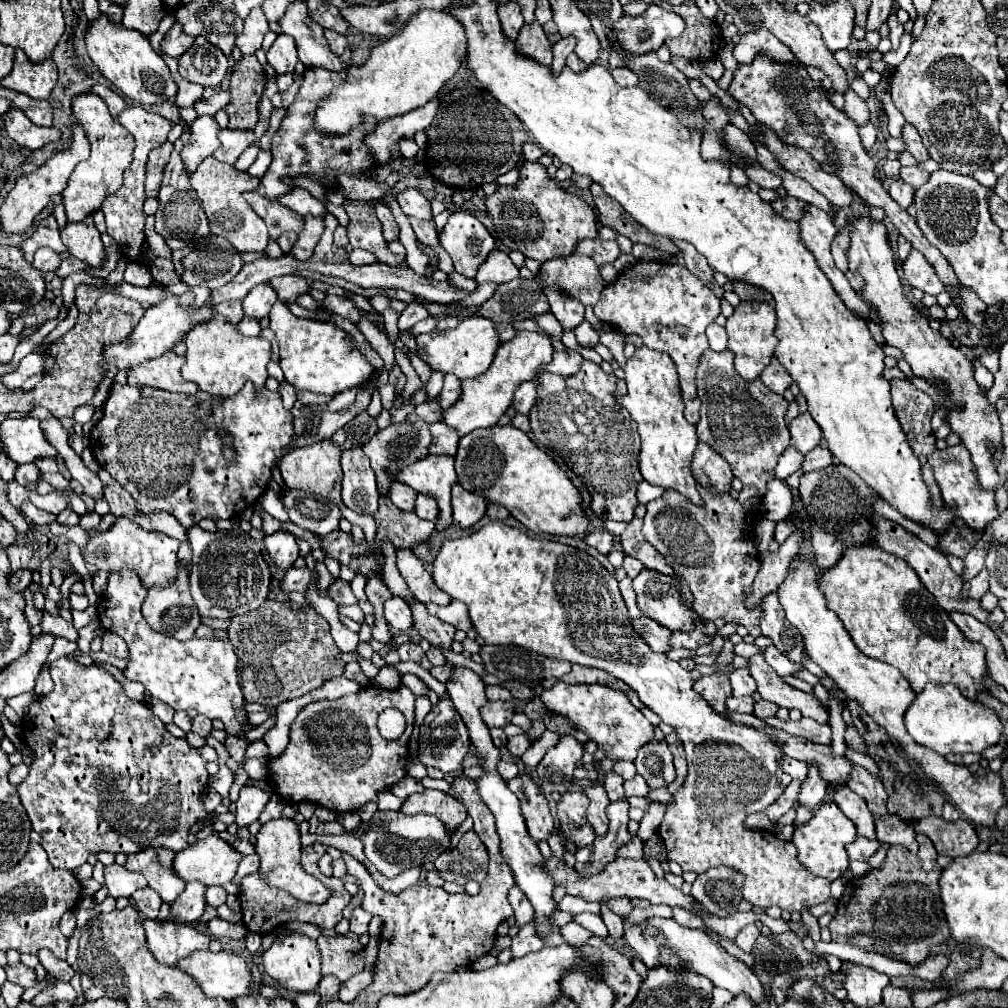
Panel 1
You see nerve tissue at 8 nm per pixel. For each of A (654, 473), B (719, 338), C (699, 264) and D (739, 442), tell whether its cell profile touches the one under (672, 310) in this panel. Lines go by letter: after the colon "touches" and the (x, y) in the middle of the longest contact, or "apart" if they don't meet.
A: touches (678, 380)
B: touches (706, 334)
C: touches (700, 280)
D: touches (696, 386)

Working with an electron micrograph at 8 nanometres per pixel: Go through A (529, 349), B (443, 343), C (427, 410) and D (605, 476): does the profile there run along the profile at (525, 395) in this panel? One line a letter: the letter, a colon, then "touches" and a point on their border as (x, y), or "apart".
A: touches (519, 386)
B: apart
C: apart
D: touches (536, 395)

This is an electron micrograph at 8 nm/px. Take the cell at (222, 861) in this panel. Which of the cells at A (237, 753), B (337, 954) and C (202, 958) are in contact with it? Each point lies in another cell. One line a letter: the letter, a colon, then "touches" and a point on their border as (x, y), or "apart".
A: apart
B: apart
C: apart

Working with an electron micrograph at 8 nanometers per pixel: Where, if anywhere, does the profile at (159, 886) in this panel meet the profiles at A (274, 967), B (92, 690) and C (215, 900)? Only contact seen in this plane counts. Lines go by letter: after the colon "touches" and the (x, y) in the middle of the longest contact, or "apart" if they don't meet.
A: apart
B: touches (153, 847)
C: apart

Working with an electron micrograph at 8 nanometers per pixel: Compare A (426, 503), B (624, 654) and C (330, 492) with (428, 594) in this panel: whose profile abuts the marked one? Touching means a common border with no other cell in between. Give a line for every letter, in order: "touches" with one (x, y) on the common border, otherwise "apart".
A: apart
B: touches (439, 587)
C: apart

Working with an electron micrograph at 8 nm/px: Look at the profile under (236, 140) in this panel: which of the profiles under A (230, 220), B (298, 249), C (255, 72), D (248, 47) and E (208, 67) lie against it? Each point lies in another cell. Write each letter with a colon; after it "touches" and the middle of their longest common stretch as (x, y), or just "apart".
A: touches (221, 161)
B: apart
C: touches (240, 129)
D: apart
E: apart

